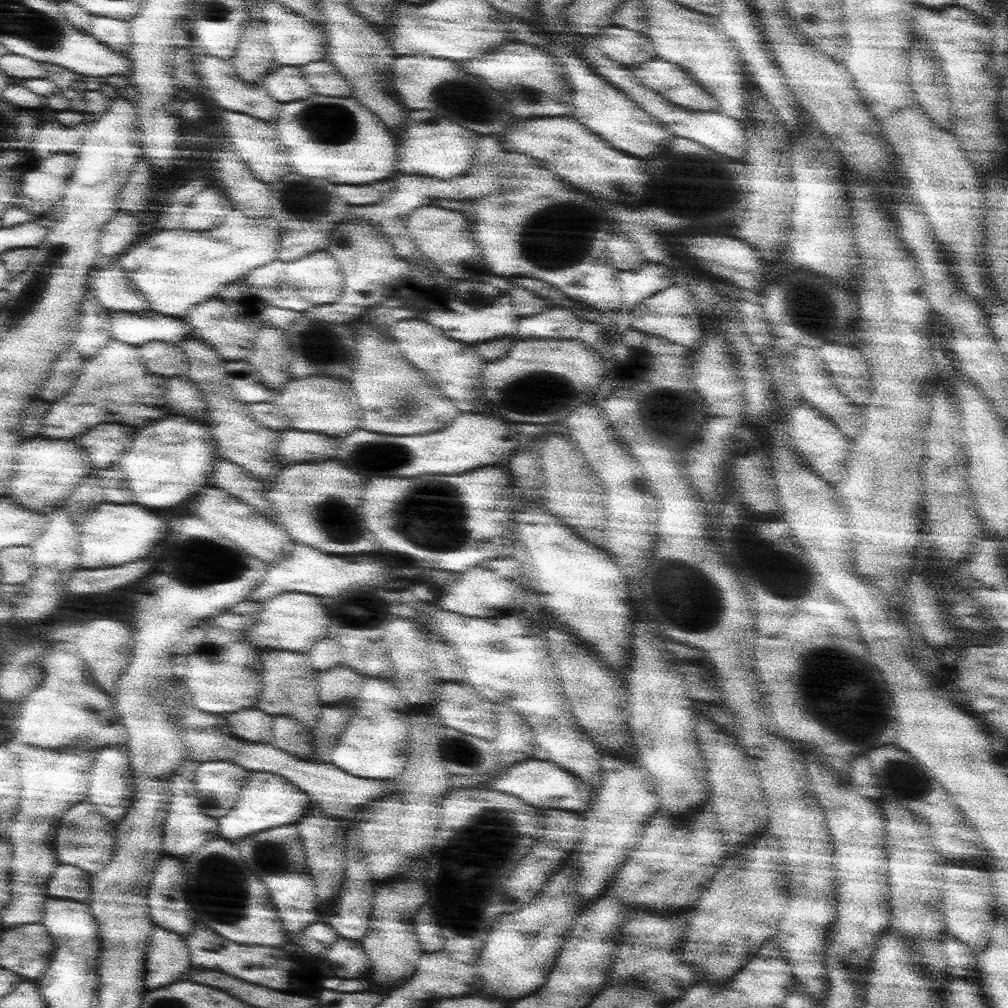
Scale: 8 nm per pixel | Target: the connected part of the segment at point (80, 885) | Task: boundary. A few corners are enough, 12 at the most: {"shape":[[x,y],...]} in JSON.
{"shape":[[61,864],[50,879],[48,896],[90,900],[91,874]]}

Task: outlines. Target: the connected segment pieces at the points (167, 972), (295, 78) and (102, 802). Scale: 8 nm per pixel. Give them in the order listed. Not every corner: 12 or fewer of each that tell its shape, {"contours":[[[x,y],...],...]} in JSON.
{"contours":[[[156,925],[145,964],[147,993],[190,970],[186,940]],[[281,66],[261,84],[277,101],[310,98],[310,86],[297,66]],[[128,746],[102,747],[90,803],[121,821],[134,806],[136,774]]]}

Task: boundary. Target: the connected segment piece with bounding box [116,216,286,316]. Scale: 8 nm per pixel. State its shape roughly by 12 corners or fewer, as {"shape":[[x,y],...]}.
{"shape":[[162,230],[116,263],[168,316],[268,264],[286,230]]}

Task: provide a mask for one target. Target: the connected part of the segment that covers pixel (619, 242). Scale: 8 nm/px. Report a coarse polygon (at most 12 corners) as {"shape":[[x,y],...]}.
{"shape":[[626,235],[606,240],[608,260],[620,270],[637,269],[646,256]]}

